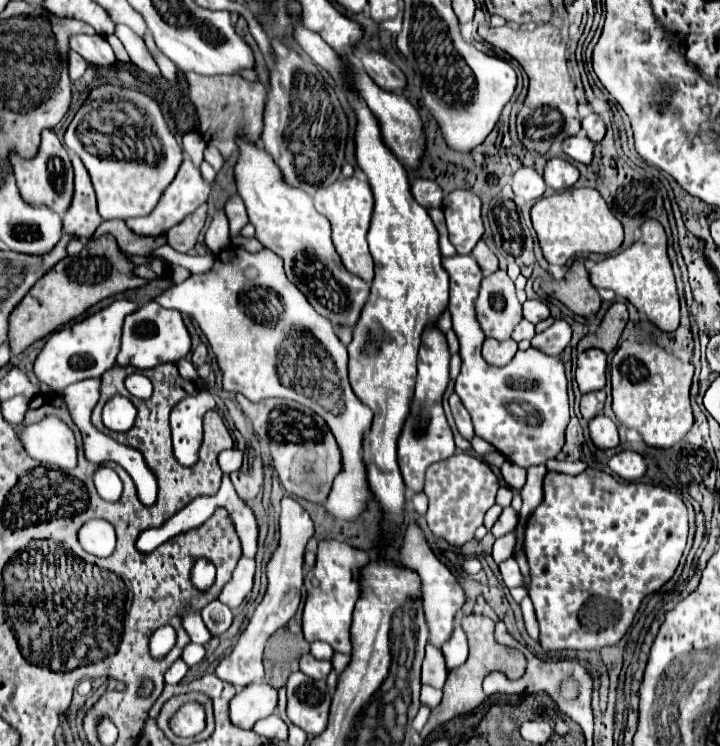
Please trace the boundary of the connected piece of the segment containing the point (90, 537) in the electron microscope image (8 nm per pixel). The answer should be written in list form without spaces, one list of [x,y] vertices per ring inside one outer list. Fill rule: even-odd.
[[[88,520],[78,530],[78,542],[88,554],[108,558],[116,546],[114,526],[106,520]]]

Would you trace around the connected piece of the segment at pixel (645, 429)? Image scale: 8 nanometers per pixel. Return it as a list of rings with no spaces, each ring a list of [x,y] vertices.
[[[622,342],[610,366],[612,410],[618,422],[638,430],[648,446],[672,448],[694,424],[690,408],[692,374],[690,362],[678,360],[654,342]]]

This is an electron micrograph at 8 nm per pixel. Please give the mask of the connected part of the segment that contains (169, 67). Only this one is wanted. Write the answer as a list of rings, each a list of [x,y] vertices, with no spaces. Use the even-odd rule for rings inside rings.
[[[154,54],[156,56],[156,64],[158,64],[158,68],[160,68],[160,72],[162,72],[162,76],[168,80],[168,82],[176,82],[178,78],[176,78],[176,74],[178,74],[178,68],[176,68],[176,64],[174,62],[170,62],[164,54]]]

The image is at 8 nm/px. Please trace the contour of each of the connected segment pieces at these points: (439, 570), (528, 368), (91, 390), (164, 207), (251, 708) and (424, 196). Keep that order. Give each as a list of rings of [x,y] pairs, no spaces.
[[[412,522],[406,538],[404,538],[404,546],[400,550],[400,560],[404,562],[404,566],[416,570],[422,578],[422,594],[424,594],[424,614],[426,614],[426,622],[430,628],[430,642],[434,646],[442,646],[450,634],[452,634],[452,626],[454,626],[454,614],[462,608],[464,604],[464,590],[458,584],[458,580],[454,578],[454,574],[436,558],[436,554],[426,546],[420,528]]]
[[[454,256],[442,260],[444,270],[450,276],[450,316],[452,330],[460,342],[462,370],[456,378],[456,392],[472,416],[476,436],[492,444],[508,462],[522,468],[536,464],[546,464],[546,460],[556,458],[564,446],[564,430],[570,422],[568,392],[564,364],[556,356],[546,356],[534,348],[514,356],[514,364],[504,368],[490,366],[484,362],[480,350],[484,342],[484,332],[480,330],[474,300],[480,292],[482,268],[472,256]]]
[[[82,380],[70,384],[62,392],[62,398],[74,420],[86,420],[90,418],[90,412],[100,398],[100,380]]]
[[[186,156],[176,178],[164,190],[154,212],[144,218],[128,218],[126,226],[130,230],[156,230],[156,228],[168,230],[180,224],[198,206],[202,206],[208,200],[208,194],[210,184],[202,178],[200,170]]]
[[[260,682],[260,684],[248,684],[244,686],[230,702],[228,716],[234,722],[234,726],[240,728],[252,728],[258,720],[270,716],[278,704],[278,692]]]
[[[416,178],[410,182],[410,192],[414,196],[414,200],[424,206],[426,210],[430,208],[440,208],[442,206],[442,188],[434,182],[434,180],[428,180],[428,178]]]

